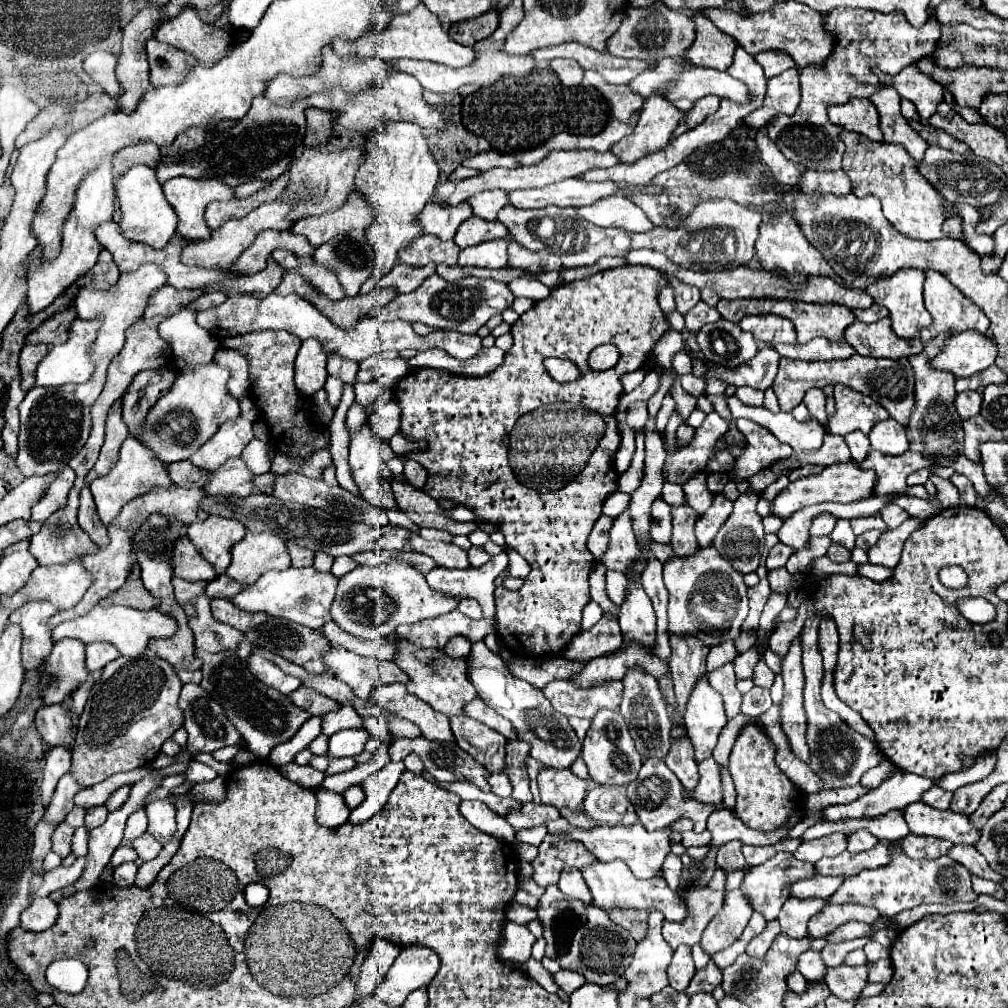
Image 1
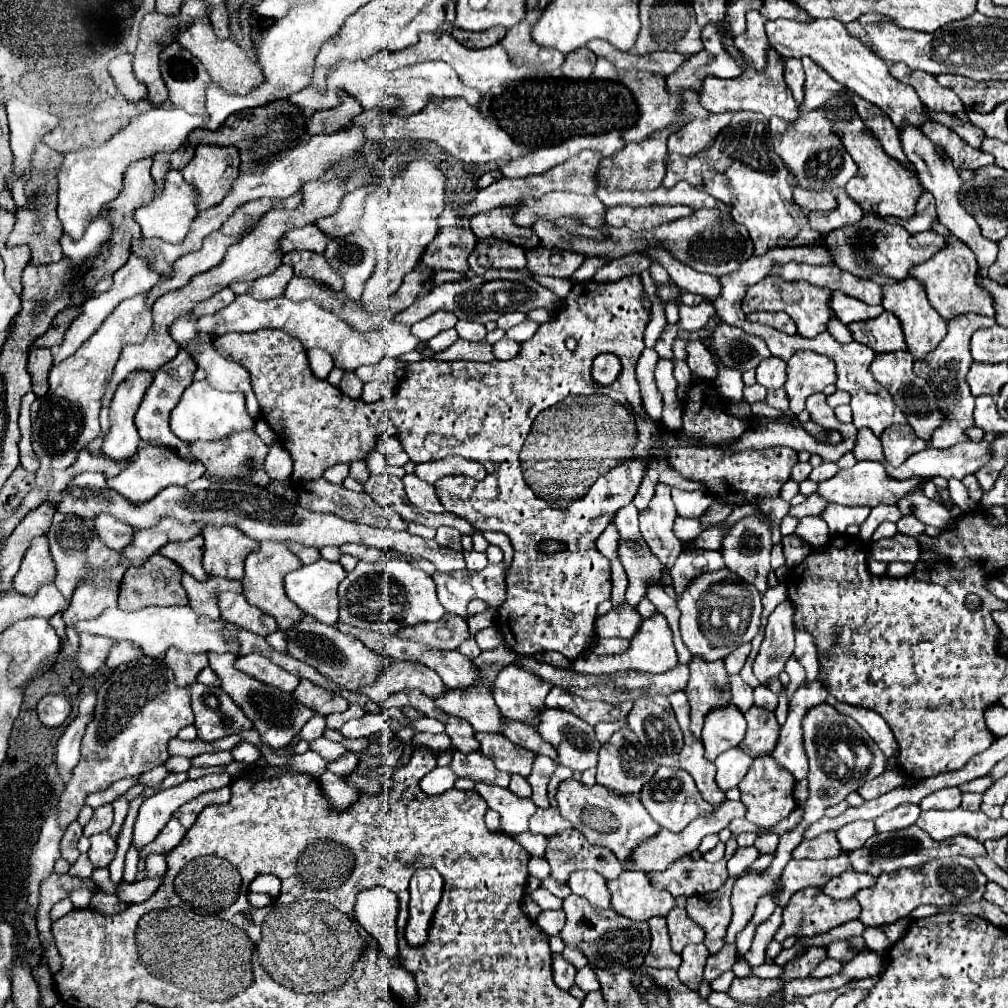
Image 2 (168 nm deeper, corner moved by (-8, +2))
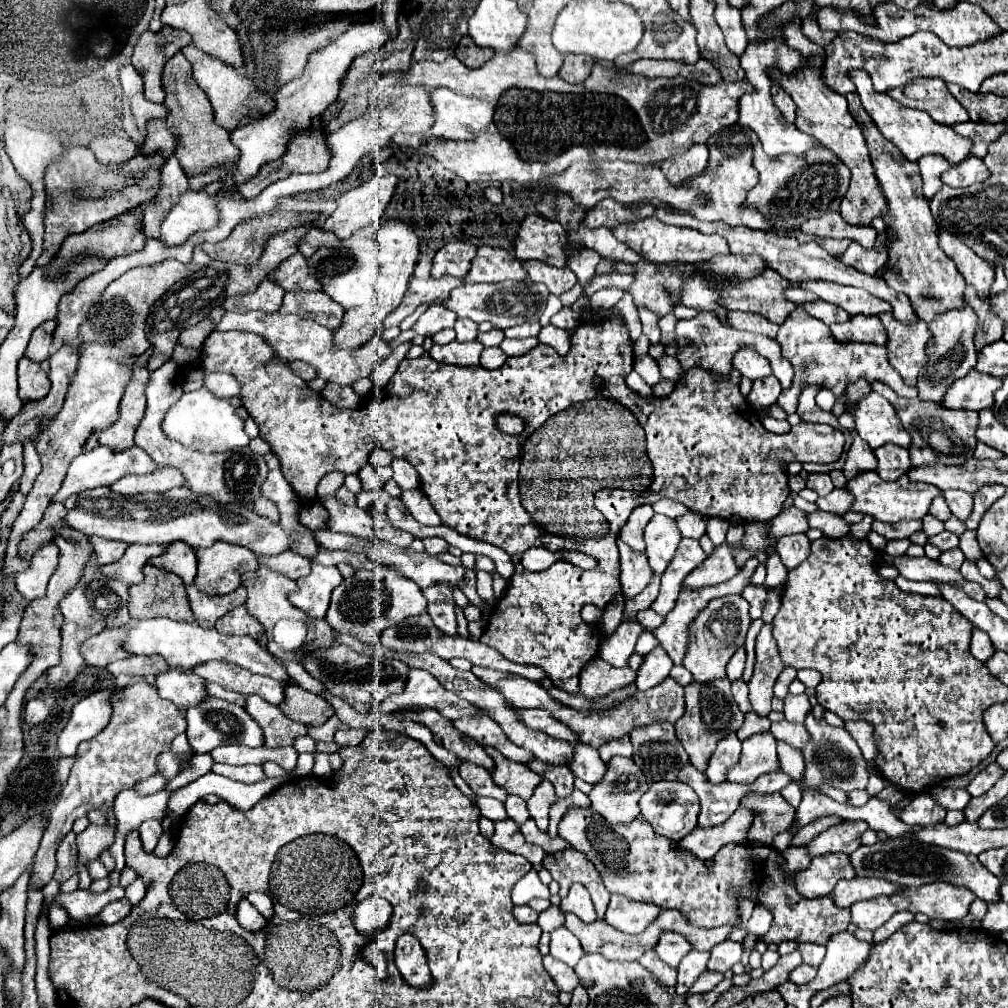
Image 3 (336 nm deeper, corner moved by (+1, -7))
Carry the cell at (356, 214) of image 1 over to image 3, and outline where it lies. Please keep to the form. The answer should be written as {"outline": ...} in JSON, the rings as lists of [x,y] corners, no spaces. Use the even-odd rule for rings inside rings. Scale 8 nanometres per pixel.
{"outline":[[[383,174],[373,176],[359,188],[353,188],[337,198],[337,210],[325,220],[323,230],[333,232],[337,238],[345,240],[361,226],[367,226],[385,216],[385,210],[395,194],[397,176]],[[375,214],[375,216],[373,216]],[[369,216],[369,222],[365,222]]]}

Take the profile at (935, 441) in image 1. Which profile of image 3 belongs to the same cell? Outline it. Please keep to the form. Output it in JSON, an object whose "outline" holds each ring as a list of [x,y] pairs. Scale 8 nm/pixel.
{"outline":[[[967,304],[939,314],[927,324],[931,332],[931,340],[927,342],[927,362],[923,364],[917,382],[919,398],[931,398],[939,402],[943,398],[943,392],[947,392],[949,388],[947,384],[953,384],[953,380],[965,376],[975,368],[977,364],[977,352],[973,346],[975,324],[977,324],[977,314]]]}

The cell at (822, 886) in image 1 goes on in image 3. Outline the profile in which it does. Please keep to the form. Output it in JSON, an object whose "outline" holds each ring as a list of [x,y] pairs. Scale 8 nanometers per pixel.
{"outline":[[[857,876],[855,880],[841,880],[835,886],[833,900],[839,904],[839,908],[849,908],[857,900],[871,900],[881,894],[897,894],[899,886],[885,878],[867,878],[867,876]]]}

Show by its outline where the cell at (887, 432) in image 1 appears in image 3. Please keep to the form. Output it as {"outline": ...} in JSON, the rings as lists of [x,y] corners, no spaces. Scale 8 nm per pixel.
{"outline":[[[885,444],[875,450],[877,456],[877,474],[883,476],[883,480],[897,480],[899,476],[907,474],[911,470],[909,452],[905,448],[899,448],[895,444]]]}

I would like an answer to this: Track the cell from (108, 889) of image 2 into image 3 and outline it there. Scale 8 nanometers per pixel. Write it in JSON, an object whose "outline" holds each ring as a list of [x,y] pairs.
{"outline":[[[89,824],[87,830],[77,834],[77,848],[79,848],[79,862],[77,862],[77,872],[79,872],[79,888],[87,890],[91,880],[87,872],[87,862],[95,860],[101,856],[103,850],[107,850],[115,842],[113,828],[107,826],[97,826]]]}

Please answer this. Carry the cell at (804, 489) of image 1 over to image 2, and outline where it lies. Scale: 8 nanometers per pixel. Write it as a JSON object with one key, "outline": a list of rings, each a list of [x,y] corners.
{"outline":[[[860,461],[850,469],[840,469],[832,479],[826,479],[818,483],[816,495],[830,501],[830,503],[840,503],[840,505],[866,505],[866,507],[876,507],[880,503],[890,503],[894,505],[900,497],[910,493],[920,479],[906,479],[906,481],[896,481],[888,477],[886,469],[882,463],[874,461]]]}

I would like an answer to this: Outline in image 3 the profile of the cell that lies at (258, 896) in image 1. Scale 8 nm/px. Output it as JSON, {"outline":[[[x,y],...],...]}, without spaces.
{"outline":[[[241,900],[239,908],[237,908],[237,920],[249,932],[257,932],[267,924],[267,920],[247,900]]]}

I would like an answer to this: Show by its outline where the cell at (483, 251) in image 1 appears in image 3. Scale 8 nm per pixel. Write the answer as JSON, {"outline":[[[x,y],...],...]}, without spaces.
{"outline":[[[481,246],[477,250],[477,256],[473,258],[466,279],[467,282],[499,284],[505,280],[523,280],[525,276],[527,272],[523,270],[521,262],[509,250]]]}

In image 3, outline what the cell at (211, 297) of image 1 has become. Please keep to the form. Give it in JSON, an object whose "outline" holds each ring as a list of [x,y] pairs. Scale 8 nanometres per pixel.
{"outline":[[[223,306],[213,308],[211,314],[209,314],[207,318],[203,318],[197,326],[191,326],[191,328],[183,330],[181,336],[179,336],[179,342],[181,342],[185,348],[195,348],[195,350],[199,350],[199,348],[203,346],[205,338],[215,330],[215,326],[219,324],[219,320],[223,318],[223,314],[225,314],[225,308],[223,308]]]}

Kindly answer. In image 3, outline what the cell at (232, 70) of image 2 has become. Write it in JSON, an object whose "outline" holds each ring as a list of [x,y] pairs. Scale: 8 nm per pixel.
{"outline":[[[185,46],[183,56],[187,56],[187,60],[193,64],[193,78],[197,80],[199,88],[209,96],[209,102],[215,110],[215,122],[219,126],[223,126],[225,130],[235,130],[243,124],[249,124],[251,120],[257,120],[259,116],[269,114],[271,110],[275,110],[275,102],[257,90],[257,86],[253,84],[253,80],[249,80],[241,70],[235,70],[227,64],[223,64],[221,60],[207,56],[205,52],[197,50],[195,46]]]}

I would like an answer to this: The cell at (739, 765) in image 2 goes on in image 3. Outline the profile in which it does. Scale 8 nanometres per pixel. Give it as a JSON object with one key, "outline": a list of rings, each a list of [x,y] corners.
{"outline":[[[759,732],[743,742],[741,760],[729,772],[729,782],[751,784],[761,774],[769,774],[775,770],[781,770],[777,756],[777,740],[771,732]]]}

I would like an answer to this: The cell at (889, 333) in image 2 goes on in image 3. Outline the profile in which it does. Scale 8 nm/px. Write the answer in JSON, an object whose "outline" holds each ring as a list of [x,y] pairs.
{"outline":[[[851,316],[849,322],[843,324],[831,324],[831,332],[841,342],[873,342],[873,344],[885,344],[883,326],[877,316]]]}

